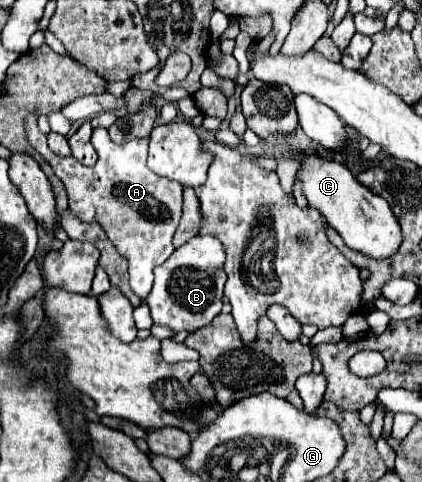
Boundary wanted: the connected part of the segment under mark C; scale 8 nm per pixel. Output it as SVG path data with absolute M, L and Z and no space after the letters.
M308 155L298 163L300 165L296 171L296 181L302 185L302 193L308 205L322 211L328 225L340 233L348 247L374 259L386 259L398 251L402 241L400 225L390 205L380 195L360 185L354 175L338 161L320 155Z

